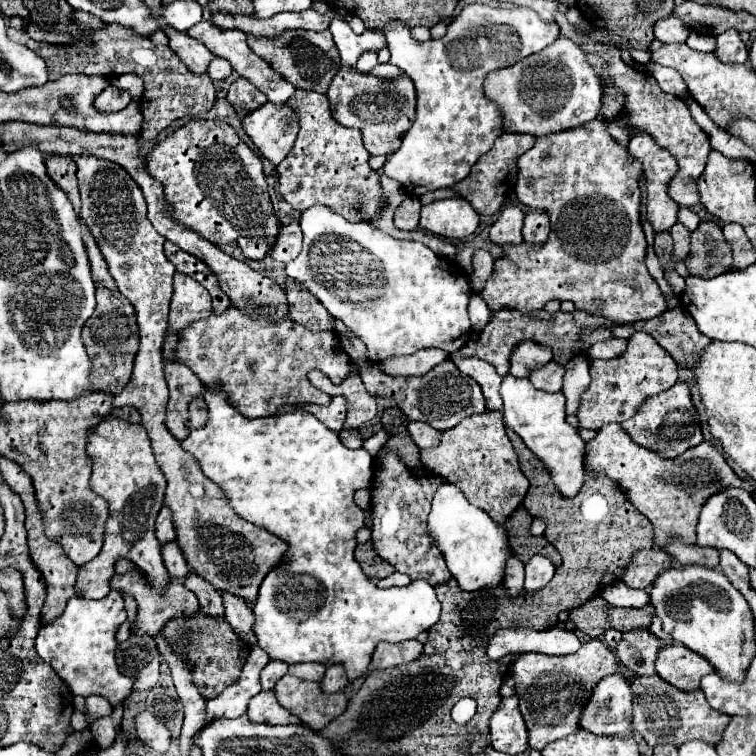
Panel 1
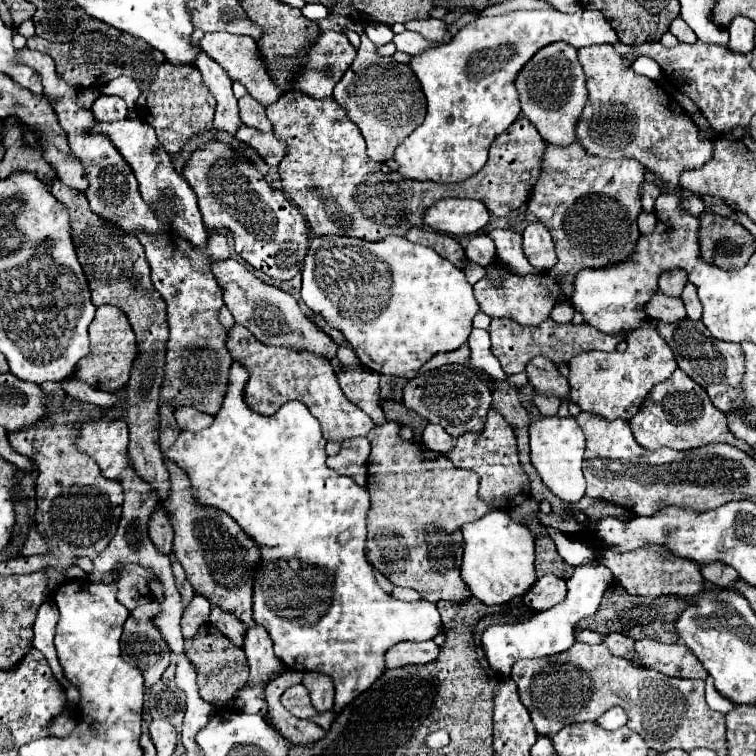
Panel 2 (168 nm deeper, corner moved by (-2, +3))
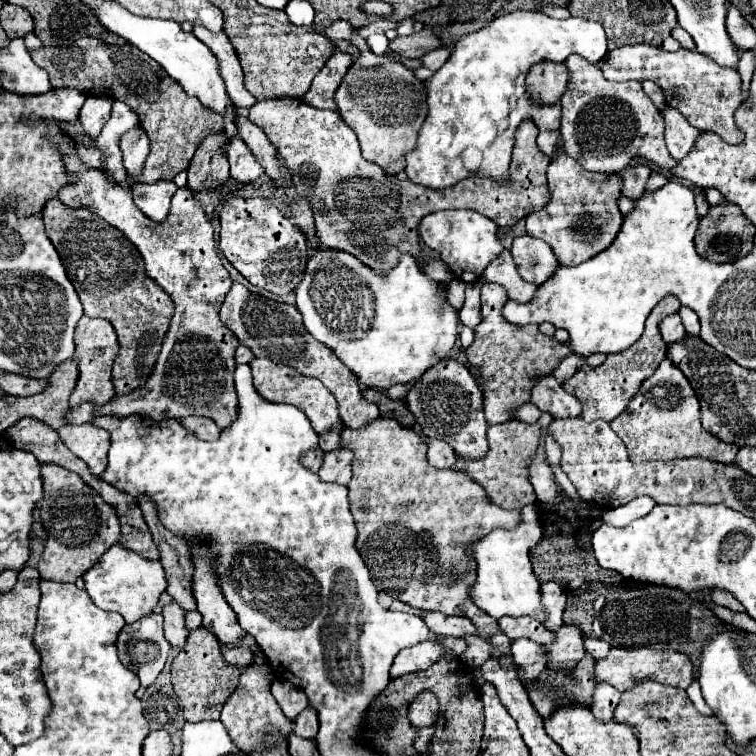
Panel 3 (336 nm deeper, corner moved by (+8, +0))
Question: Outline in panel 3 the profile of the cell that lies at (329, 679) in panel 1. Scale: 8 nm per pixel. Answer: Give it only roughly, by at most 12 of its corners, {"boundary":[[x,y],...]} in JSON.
{"boundary":[[313,707],[303,709],[295,719],[293,733],[315,739],[319,721]]}

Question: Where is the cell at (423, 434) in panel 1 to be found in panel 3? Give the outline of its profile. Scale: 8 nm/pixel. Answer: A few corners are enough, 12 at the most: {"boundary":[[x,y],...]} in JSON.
{"boundary":[[429,441],[427,459],[437,469],[453,469],[457,455],[449,443]]}

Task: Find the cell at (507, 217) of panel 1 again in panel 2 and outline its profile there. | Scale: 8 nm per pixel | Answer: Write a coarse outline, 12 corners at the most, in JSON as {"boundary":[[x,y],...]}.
{"boundary":[[511,228],[489,234],[499,262],[513,274],[535,268],[521,250],[521,234]]}

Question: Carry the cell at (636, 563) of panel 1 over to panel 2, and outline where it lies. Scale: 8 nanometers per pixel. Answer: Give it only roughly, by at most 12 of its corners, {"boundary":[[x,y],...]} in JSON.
{"boundary":[[663,546],[601,554],[615,580],[639,596],[703,588],[699,564]]}

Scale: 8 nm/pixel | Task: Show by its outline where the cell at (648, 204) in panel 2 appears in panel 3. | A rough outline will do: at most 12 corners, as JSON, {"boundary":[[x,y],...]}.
{"boundary":[[627,165],[623,195],[637,199],[651,175],[647,165]]}

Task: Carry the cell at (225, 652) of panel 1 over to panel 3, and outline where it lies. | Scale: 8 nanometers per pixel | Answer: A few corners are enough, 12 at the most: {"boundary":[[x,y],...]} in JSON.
{"boundary":[[191,631],[171,667],[193,723],[219,719],[241,671],[215,635]]}

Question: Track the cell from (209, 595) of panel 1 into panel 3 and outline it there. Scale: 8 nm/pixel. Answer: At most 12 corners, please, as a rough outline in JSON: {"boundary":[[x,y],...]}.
{"boundary":[[221,647],[225,661],[241,671],[253,661],[243,647]]}

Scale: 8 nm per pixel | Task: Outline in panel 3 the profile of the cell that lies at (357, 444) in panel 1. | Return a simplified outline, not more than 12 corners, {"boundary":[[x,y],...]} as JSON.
{"boundary":[[347,449],[325,453],[319,479],[347,485],[353,453]]}

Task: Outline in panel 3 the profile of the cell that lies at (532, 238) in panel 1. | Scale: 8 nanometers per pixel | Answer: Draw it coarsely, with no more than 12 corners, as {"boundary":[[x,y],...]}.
{"boundary":[[529,235],[513,241],[519,275],[543,285],[559,267],[553,249]]}

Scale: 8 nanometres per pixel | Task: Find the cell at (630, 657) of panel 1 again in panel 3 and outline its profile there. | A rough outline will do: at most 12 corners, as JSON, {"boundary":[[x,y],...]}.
{"boundary":[[585,639],[585,649],[593,659],[603,659],[611,645],[595,639]]}

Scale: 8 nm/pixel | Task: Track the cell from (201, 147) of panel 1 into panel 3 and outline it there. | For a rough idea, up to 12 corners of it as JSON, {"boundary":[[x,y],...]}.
{"boundary":[[221,191],[219,249],[259,289],[295,291],[305,235],[271,199]]}

